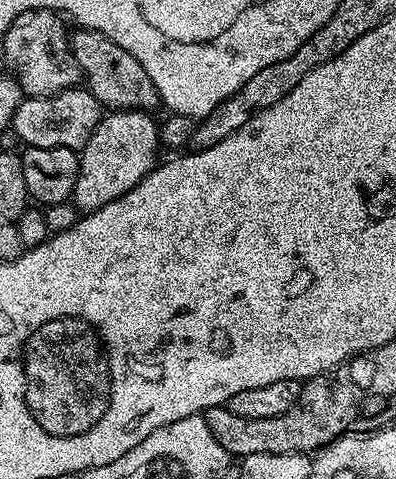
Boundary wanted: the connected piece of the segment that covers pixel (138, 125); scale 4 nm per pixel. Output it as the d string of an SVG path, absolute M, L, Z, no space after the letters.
M110 111L103 114L88 145L82 148L78 156L78 176L72 202L79 212L89 213L124 197L124 193L128 193L133 187L138 187L140 181L154 170L156 166L154 154L160 151L159 124L156 119L154 123L154 117L153 114L144 111Z

